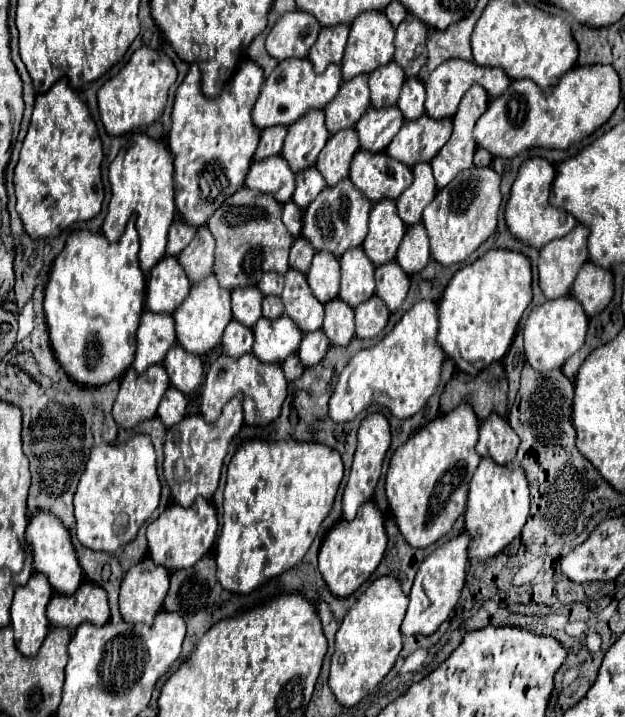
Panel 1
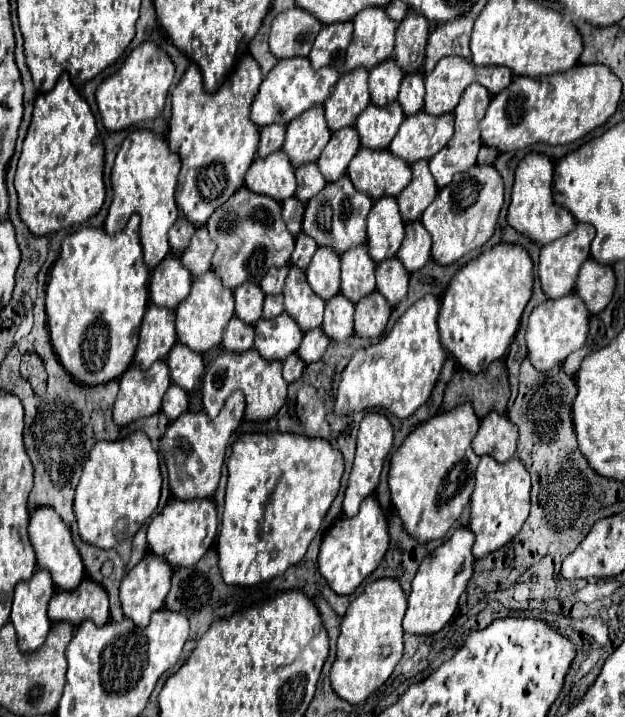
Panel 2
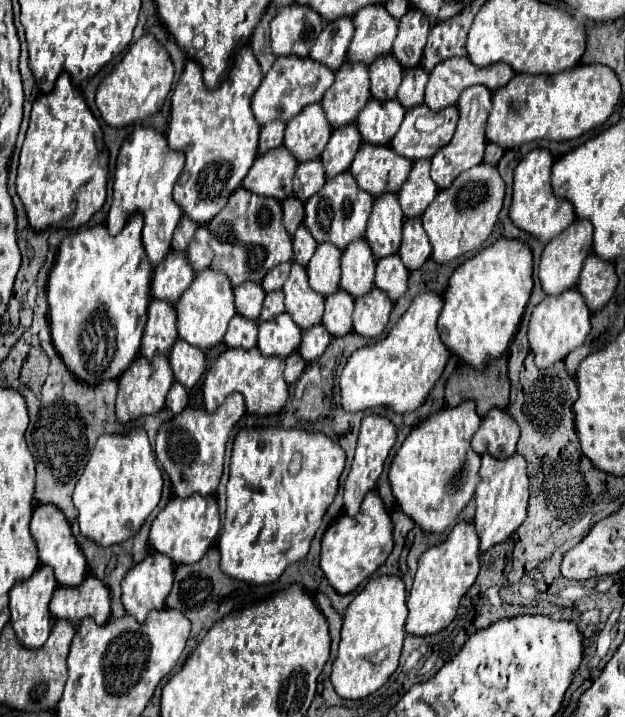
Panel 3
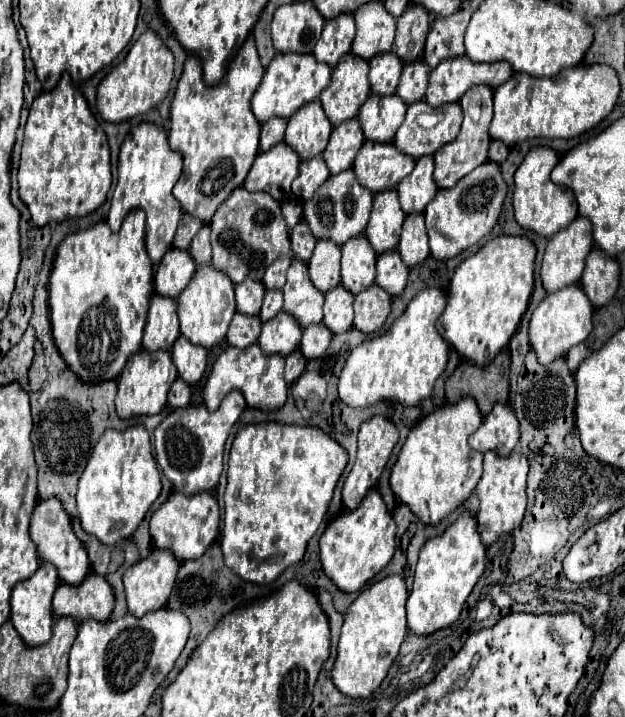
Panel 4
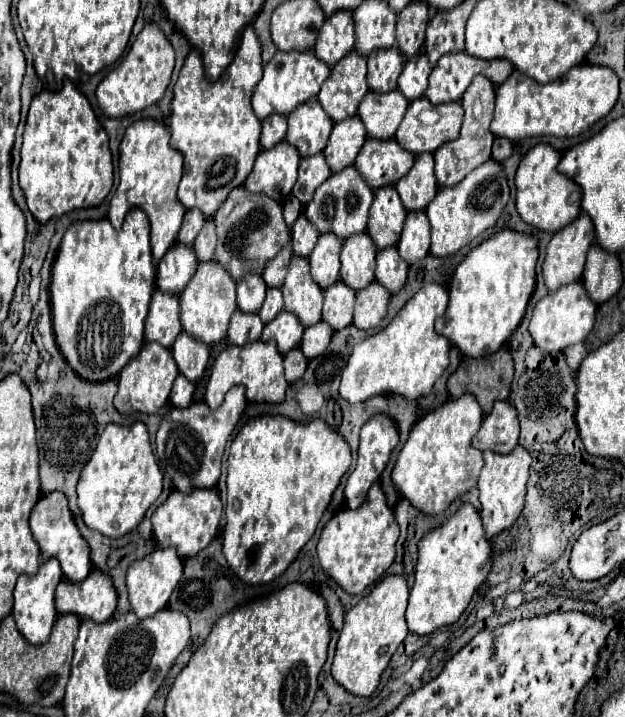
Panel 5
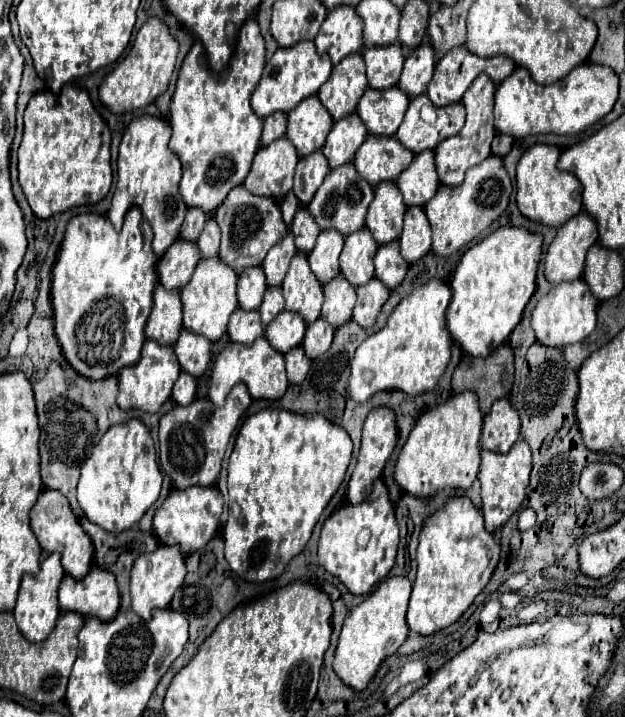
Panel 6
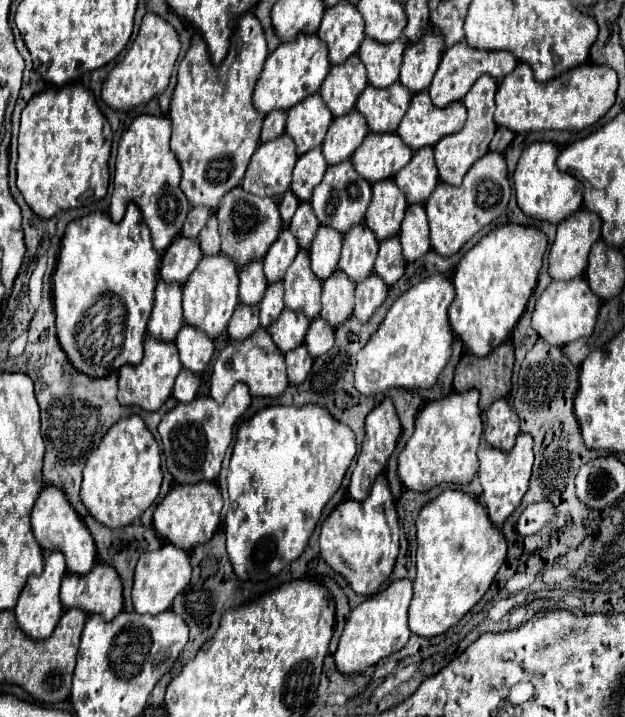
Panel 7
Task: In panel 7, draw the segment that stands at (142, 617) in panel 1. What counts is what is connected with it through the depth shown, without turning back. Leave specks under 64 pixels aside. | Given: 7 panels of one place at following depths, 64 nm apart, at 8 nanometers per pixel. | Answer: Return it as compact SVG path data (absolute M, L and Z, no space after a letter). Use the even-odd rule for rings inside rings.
M162 544L156 552L144 552L140 556L136 570L134 570L134 588L132 588L132 602L136 612L140 614L160 614L172 606L172 600L184 592L188 586L188 580L192 576L190 556L182 548L176 548L174 544Z

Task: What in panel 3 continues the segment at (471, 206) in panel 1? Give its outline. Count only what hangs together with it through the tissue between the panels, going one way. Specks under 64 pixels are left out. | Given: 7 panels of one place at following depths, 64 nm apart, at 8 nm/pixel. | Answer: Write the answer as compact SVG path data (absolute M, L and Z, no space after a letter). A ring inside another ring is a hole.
M478 164L462 172L448 190L440 190L436 194L432 204L422 214L422 222L432 244L432 258L438 264L450 262L478 248L490 236L502 208L504 188L504 180L500 178L496 166Z

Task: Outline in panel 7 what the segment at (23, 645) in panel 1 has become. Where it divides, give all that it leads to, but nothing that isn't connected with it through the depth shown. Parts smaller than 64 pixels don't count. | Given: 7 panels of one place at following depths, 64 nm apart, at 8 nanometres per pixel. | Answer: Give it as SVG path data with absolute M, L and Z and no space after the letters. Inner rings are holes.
M54 550L48 554L48 558L44 562L44 572L40 576L28 576L28 582L18 598L14 612L16 612L16 620L18 620L18 626L22 628L22 632L34 640L44 640L44 638L52 636L60 616L64 614L64 606L60 604L60 596L58 596L60 582L64 578L64 574L66 574L64 554Z

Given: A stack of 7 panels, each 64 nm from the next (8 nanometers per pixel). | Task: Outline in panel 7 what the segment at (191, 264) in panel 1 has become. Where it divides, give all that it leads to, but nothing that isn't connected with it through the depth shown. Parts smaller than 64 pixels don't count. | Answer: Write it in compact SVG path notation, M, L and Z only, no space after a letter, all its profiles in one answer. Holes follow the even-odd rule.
M212 214L208 224L202 228L198 242L200 242L200 248L204 254L218 254L220 252L220 232L218 232L216 214Z

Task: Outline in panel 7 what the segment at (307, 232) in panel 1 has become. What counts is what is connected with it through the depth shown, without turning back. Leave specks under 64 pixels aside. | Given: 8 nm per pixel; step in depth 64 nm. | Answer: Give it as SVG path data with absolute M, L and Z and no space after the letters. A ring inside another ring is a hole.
M344 160L340 164L332 164L326 174L324 174L324 180L314 188L314 194L312 194L312 208L314 208L314 214L316 218L320 220L320 224L326 224L326 226L332 226L336 228L338 232L348 232L350 226L358 224L364 220L364 214L366 214L366 208L372 200L372 192L370 192L370 182L364 180L352 166L350 160Z

